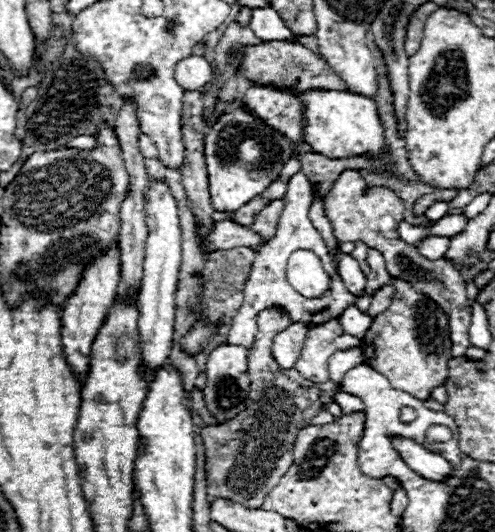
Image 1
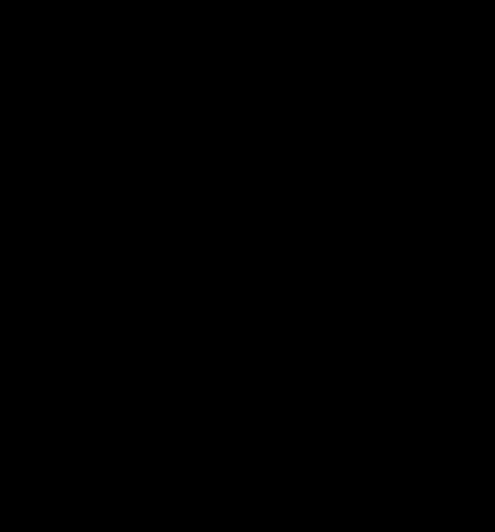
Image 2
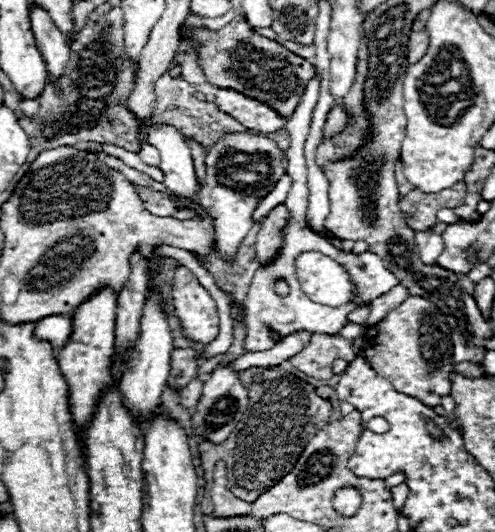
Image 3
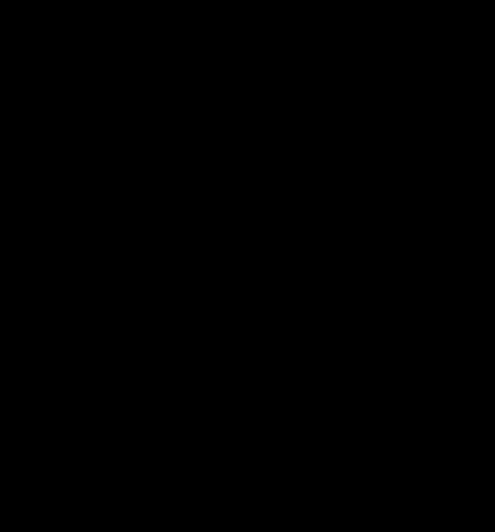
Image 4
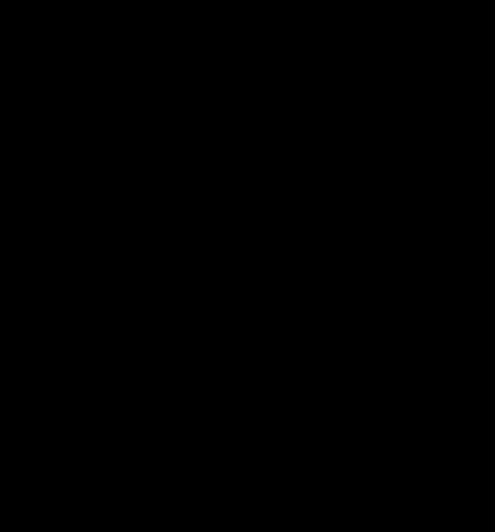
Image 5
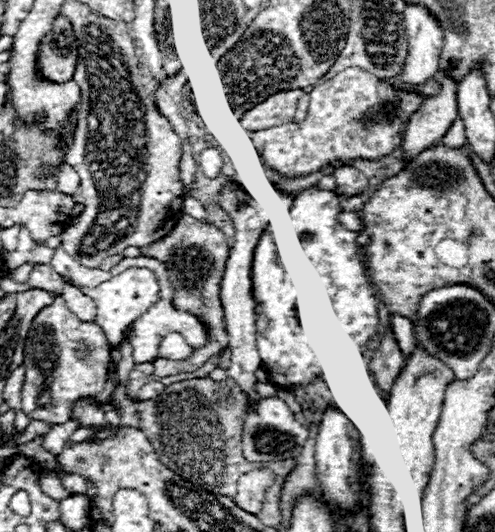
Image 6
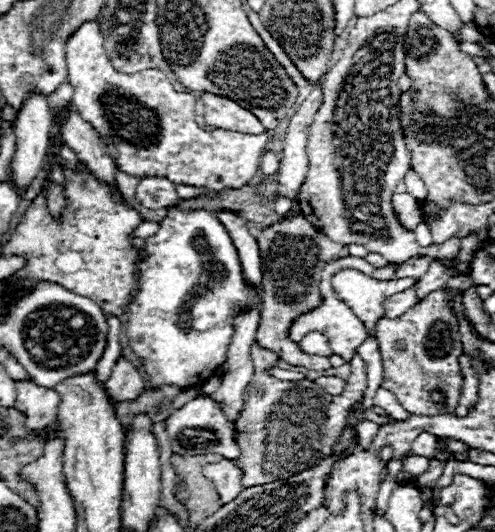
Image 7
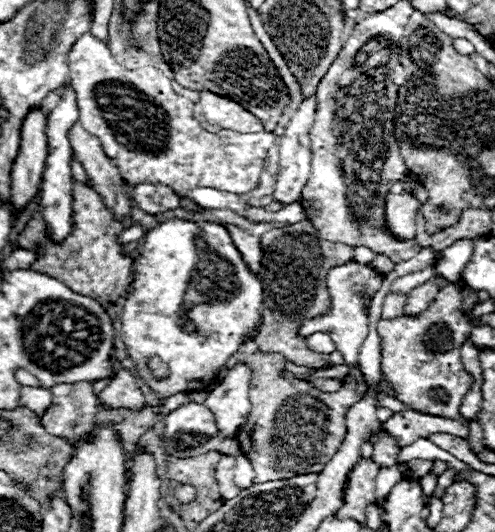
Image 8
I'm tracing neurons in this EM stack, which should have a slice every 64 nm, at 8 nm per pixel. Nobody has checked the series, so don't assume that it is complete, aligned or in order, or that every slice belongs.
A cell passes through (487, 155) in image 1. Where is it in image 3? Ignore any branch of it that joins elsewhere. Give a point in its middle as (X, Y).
(494, 135)

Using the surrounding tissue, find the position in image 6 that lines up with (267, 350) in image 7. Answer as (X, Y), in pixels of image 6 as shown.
(216, 354)

